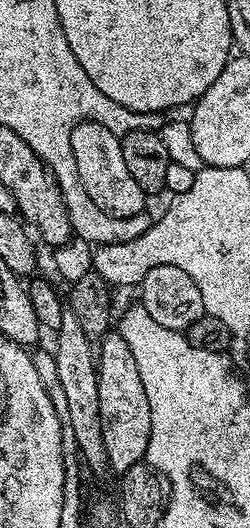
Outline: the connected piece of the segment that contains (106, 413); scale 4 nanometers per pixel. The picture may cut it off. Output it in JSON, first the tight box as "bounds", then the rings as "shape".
{"bounds":[97,331,151,474],"shape":[[[110,331],[100,344],[97,377],[103,446],[107,450],[109,468],[120,474],[145,460],[147,442],[151,442],[151,405],[147,402],[147,390],[143,390],[143,378],[139,378],[139,366],[135,366],[131,346],[123,342],[120,331]]]}

